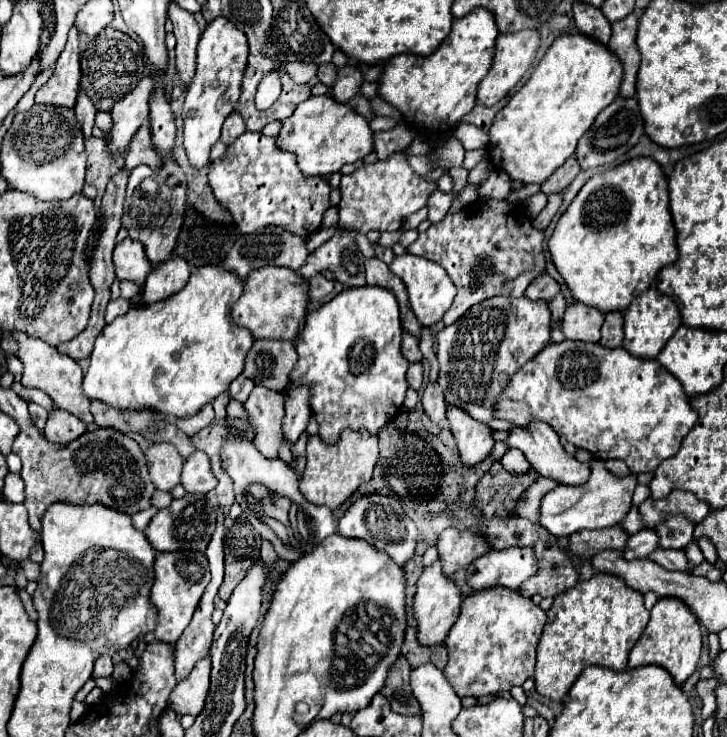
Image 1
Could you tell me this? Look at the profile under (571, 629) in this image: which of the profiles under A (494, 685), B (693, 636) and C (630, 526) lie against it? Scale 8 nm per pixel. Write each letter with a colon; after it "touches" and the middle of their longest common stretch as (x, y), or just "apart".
A: touches (537, 644)
B: touches (638, 638)
C: apart

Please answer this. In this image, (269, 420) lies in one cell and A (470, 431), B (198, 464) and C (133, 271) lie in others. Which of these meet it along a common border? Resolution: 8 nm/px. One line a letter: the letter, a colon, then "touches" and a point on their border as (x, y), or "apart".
A: apart
B: apart
C: apart

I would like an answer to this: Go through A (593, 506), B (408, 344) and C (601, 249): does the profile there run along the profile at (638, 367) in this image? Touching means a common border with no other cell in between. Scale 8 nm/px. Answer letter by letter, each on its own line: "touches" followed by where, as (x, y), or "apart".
A: touches (599, 460)
B: apart
C: apart

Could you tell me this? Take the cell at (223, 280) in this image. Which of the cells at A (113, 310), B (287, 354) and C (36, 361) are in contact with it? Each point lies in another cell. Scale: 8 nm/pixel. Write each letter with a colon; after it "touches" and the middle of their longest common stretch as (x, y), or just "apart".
A: touches (118, 316)
B: touches (246, 355)
C: touches (83, 389)

